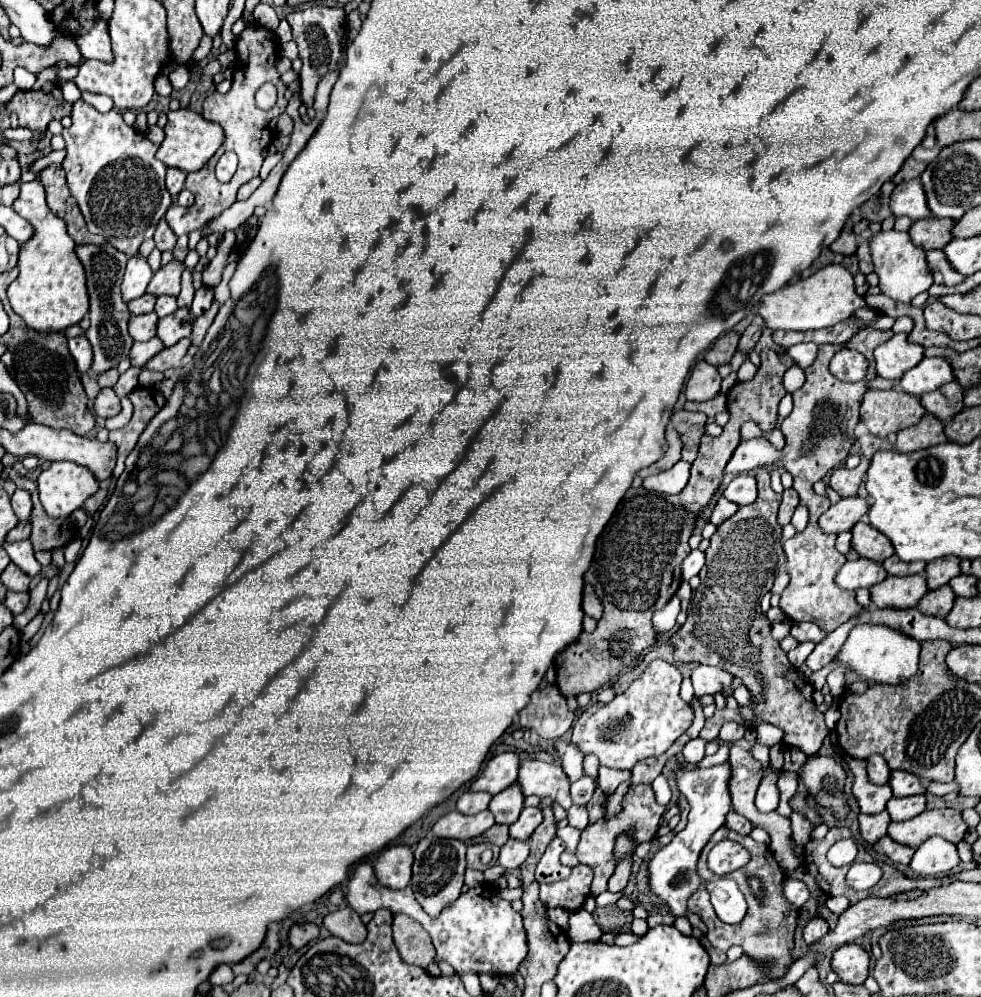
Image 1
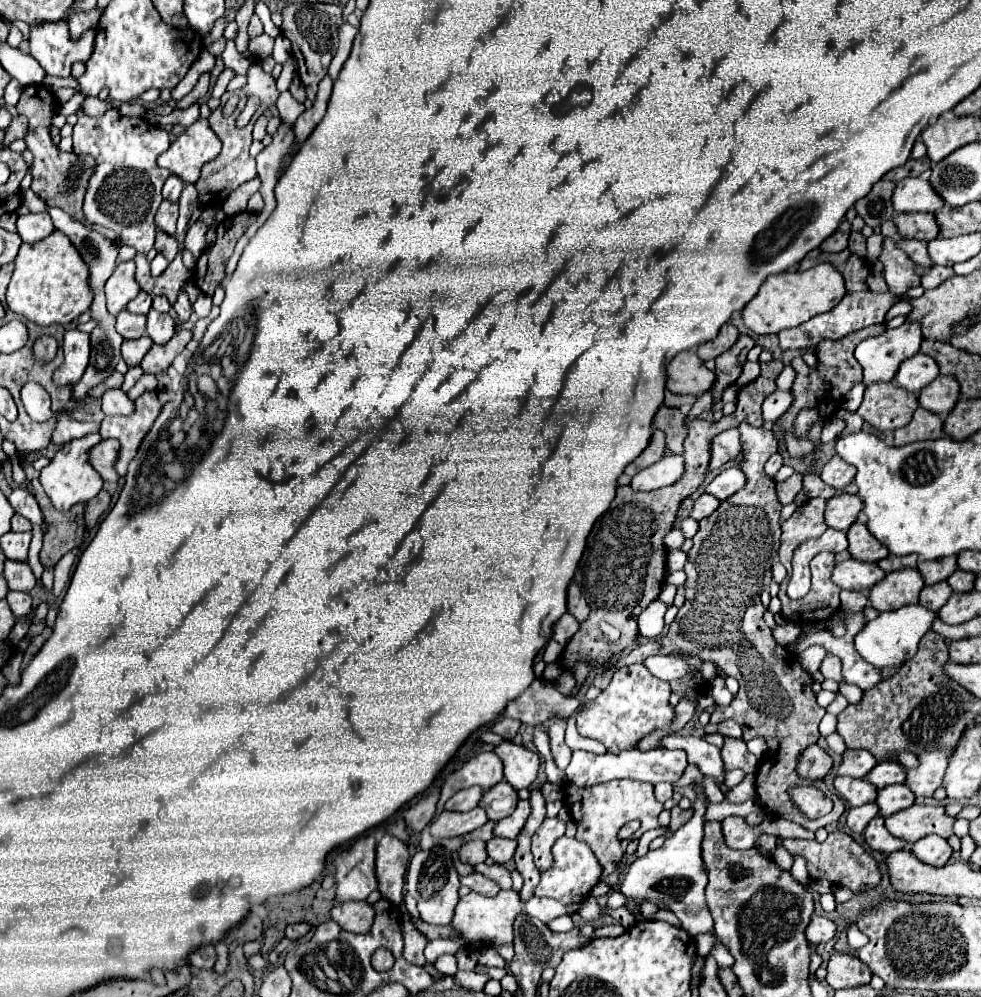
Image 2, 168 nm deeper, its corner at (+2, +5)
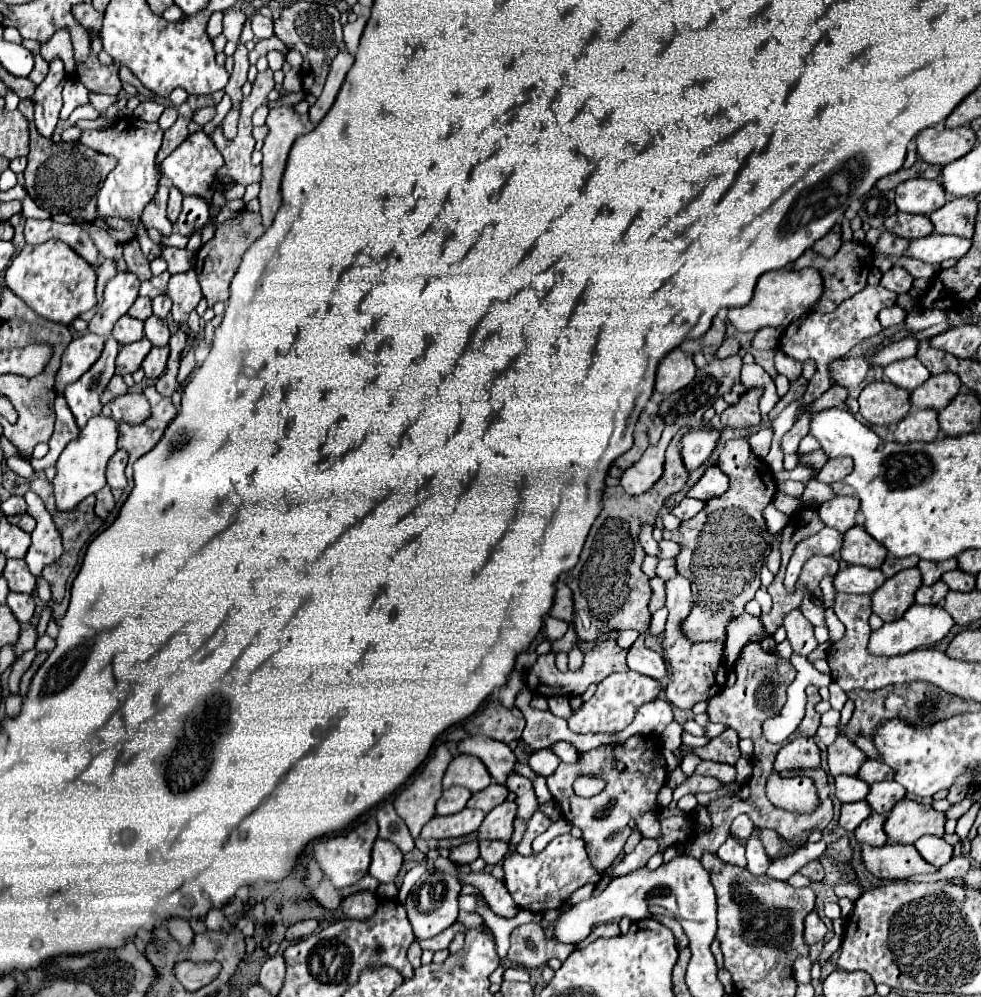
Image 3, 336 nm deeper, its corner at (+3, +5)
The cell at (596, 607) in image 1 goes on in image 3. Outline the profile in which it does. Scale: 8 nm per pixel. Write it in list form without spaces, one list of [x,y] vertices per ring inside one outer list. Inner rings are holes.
[[[556,583],[556,597],[554,597],[554,607],[550,611],[552,617],[562,619],[566,623],[572,621],[574,617],[574,601],[572,601],[572,593],[564,583]]]

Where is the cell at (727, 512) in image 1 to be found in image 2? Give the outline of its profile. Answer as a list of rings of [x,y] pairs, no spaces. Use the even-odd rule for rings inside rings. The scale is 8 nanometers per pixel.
[[[703,493],[697,501],[695,501],[695,505],[693,505],[693,509],[691,509],[691,513],[689,513],[689,517],[693,517],[693,519],[703,519],[703,517],[707,517],[707,515],[711,515],[717,507],[719,507],[719,499],[715,499],[715,497],[711,497],[711,495],[707,495],[707,493]]]

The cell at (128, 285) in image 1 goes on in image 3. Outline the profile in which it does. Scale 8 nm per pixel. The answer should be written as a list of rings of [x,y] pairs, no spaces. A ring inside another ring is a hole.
[[[116,273],[104,289],[104,303],[98,307],[96,315],[88,323],[88,331],[108,337],[114,323],[128,313],[130,305],[138,297],[138,287],[140,279],[134,273]]]

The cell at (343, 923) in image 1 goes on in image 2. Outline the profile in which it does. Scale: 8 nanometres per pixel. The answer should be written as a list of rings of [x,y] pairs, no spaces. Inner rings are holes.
[[[347,901],[335,903],[335,907],[331,909],[331,917],[351,933],[367,933],[373,925],[375,911],[367,901]]]

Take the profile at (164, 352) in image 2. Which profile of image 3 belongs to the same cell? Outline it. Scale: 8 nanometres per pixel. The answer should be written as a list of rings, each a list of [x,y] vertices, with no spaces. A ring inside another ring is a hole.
[[[152,347],[152,351],[142,361],[146,377],[158,379],[166,371],[166,361],[168,361],[168,347]]]

